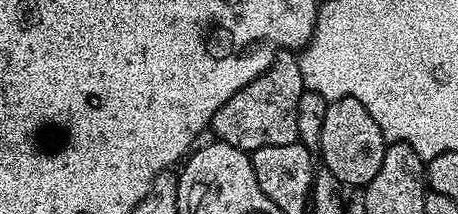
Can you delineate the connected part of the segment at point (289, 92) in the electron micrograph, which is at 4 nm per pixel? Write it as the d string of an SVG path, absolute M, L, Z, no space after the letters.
M281 55L256 81L231 97L214 115L210 129L219 140L251 151L258 147L295 145L300 133L300 96L305 96L300 62L295 56Z

